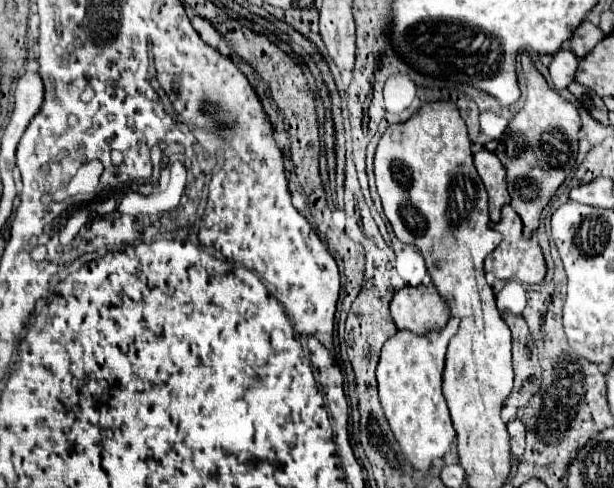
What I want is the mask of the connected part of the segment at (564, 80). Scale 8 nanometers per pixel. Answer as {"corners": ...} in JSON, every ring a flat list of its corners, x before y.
{"corners":[[567,48,559,50,557,54,553,54,553,62,549,64,549,74,551,74,553,86,557,90,563,90,573,82,577,64,579,64,577,56,573,56,573,52,569,52]]}

